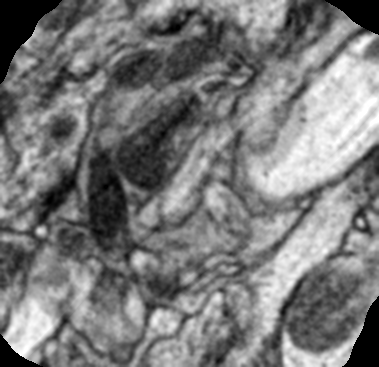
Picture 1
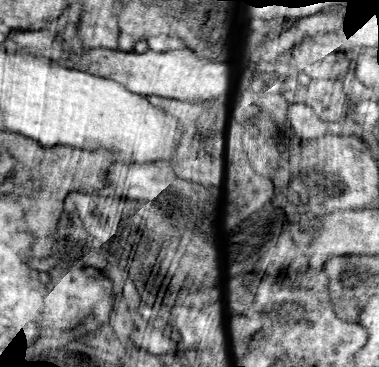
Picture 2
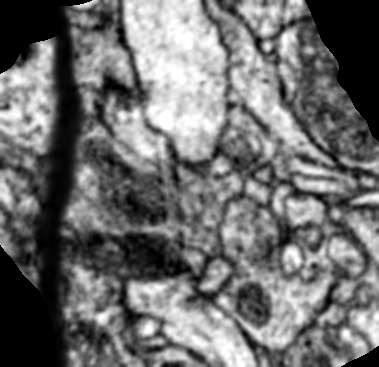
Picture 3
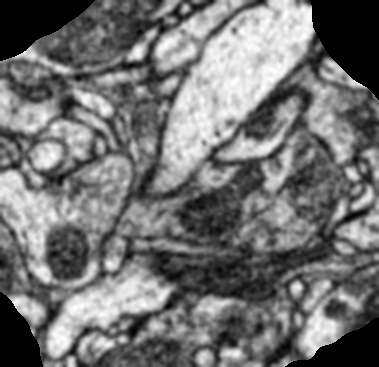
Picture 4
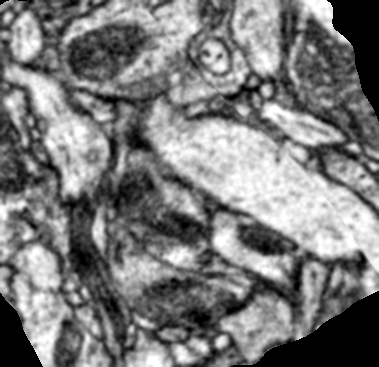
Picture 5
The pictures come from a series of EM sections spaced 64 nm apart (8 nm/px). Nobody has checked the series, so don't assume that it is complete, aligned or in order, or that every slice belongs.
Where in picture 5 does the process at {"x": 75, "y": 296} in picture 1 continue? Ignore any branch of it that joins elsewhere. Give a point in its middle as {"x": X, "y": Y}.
{"x": 120, "y": 50}

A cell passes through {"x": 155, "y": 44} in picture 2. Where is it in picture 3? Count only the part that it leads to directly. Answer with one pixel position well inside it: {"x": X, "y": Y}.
{"x": 289, "y": 83}

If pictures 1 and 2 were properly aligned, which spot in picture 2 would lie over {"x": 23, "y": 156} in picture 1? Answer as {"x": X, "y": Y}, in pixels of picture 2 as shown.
{"x": 252, "y": 329}

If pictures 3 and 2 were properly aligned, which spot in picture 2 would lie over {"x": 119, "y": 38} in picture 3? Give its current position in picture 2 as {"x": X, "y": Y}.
{"x": 40, "y": 147}

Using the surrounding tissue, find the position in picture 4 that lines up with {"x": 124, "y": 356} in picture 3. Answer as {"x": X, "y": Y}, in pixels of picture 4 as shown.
{"x": 121, "y": 351}

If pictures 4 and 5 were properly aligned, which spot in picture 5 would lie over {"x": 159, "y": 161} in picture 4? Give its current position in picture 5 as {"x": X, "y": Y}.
{"x": 197, "y": 125}

